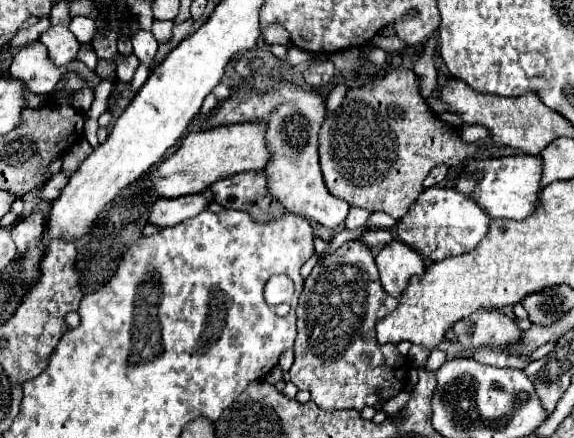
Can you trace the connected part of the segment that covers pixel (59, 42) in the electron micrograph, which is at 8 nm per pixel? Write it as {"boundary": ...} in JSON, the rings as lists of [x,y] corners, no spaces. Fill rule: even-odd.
{"boundary":[[[50,27],[46,33],[42,33],[40,43],[46,45],[48,57],[56,67],[66,67],[72,59],[76,59],[80,43],[66,27]]]}

